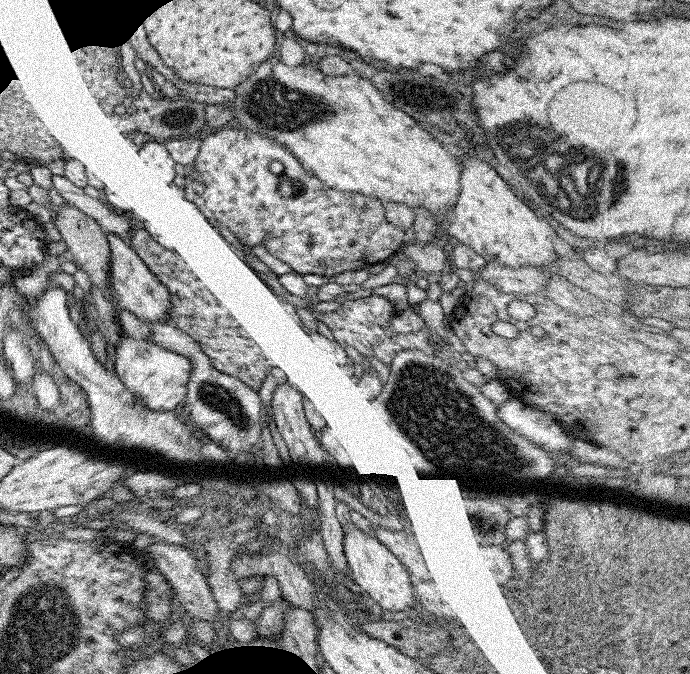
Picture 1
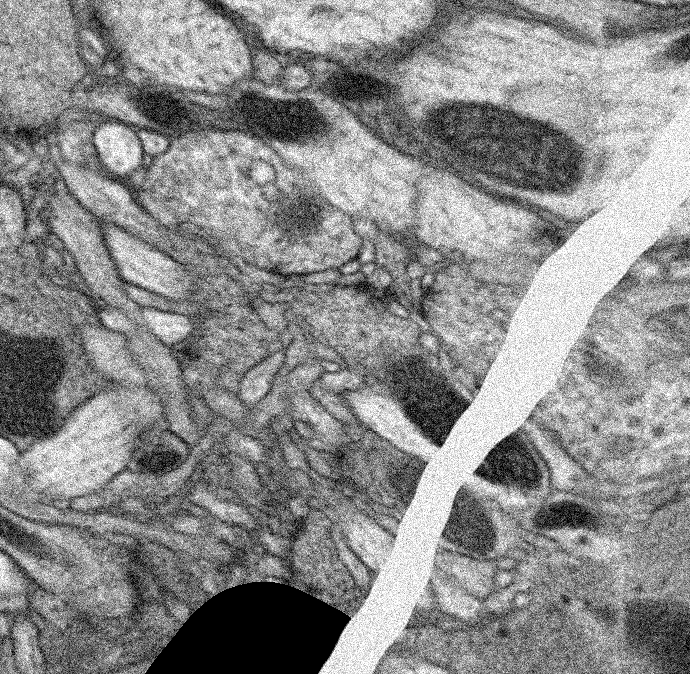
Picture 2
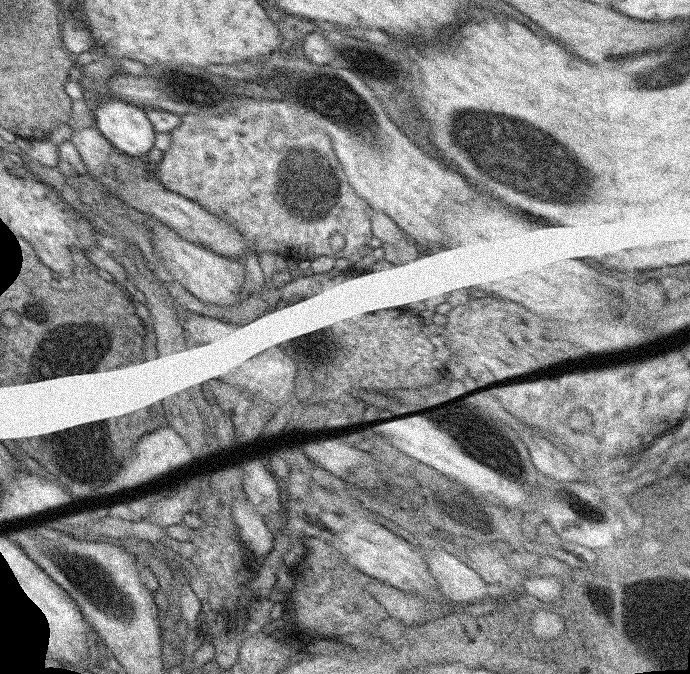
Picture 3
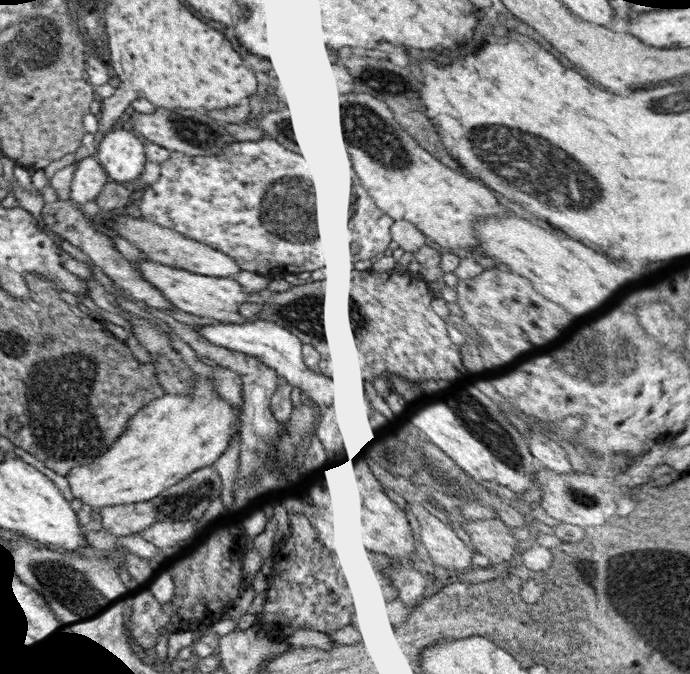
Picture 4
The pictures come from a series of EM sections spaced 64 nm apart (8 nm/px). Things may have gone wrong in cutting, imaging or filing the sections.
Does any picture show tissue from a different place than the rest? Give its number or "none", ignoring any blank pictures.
none

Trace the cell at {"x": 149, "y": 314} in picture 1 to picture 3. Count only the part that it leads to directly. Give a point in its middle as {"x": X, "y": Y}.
{"x": 210, "y": 277}

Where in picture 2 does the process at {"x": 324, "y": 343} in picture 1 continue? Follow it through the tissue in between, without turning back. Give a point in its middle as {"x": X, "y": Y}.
{"x": 296, "y": 352}

